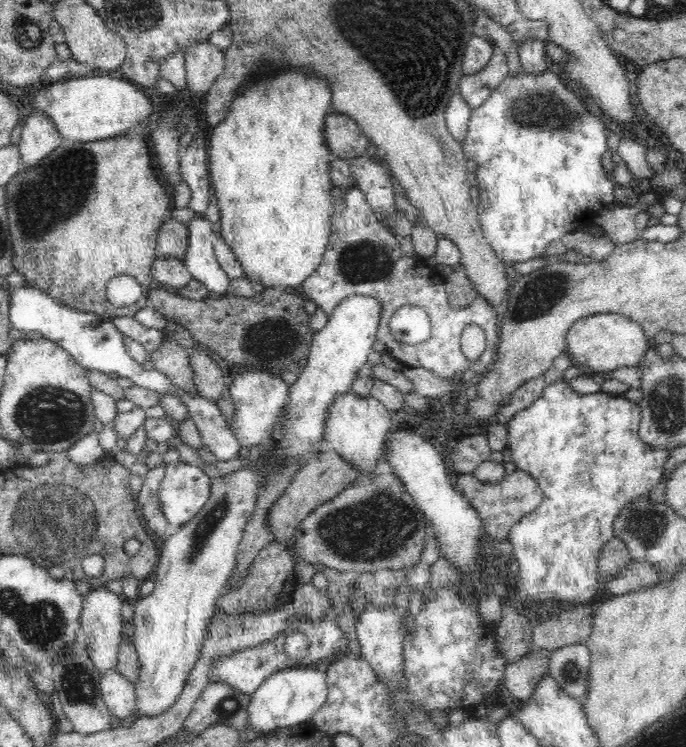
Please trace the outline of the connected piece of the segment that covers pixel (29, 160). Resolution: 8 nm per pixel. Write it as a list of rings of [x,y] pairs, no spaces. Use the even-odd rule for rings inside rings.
[[[40,112],[32,113],[30,117],[25,118],[18,144],[21,168],[36,166],[59,146],[61,137],[52,121]]]

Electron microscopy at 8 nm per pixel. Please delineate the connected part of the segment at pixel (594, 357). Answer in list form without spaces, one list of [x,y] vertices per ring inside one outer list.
[[[594,314],[580,319],[566,334],[565,349],[576,367],[603,375],[618,368],[638,367],[650,344],[647,333],[634,319],[622,314]]]

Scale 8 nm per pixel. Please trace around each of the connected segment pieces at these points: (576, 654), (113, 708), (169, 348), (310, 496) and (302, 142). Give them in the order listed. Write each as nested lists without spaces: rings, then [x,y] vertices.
[[[569,644],[551,651],[549,656],[549,673],[566,694],[584,699],[588,688],[591,654],[583,644]]]
[[[116,668],[101,675],[100,690],[111,717],[123,723],[134,712],[135,685]]]
[[[164,340],[152,354],[148,354],[148,362],[154,364],[156,370],[164,373],[172,384],[192,395],[198,395],[188,357],[182,345],[174,340]]]
[[[329,448],[310,457],[307,463],[296,472],[296,476],[286,487],[286,490],[283,490],[282,496],[268,508],[266,520],[272,531],[274,541],[279,543],[292,542],[292,536],[296,532],[298,522],[302,522],[318,506],[329,502],[348,484],[356,481],[360,473],[355,464],[348,463],[348,460],[344,460],[343,456]]]
[[[284,68],[284,70],[280,70],[278,74],[274,74],[270,78],[260,78],[260,80],[254,80],[254,82],[246,82],[246,84],[242,84],[242,87],[231,103],[230,112],[226,114],[226,118],[221,119],[213,128],[209,140],[209,175],[211,178],[209,183],[214,188],[214,196],[217,198],[221,239],[240,261],[240,266],[243,268],[243,278],[259,282],[265,289],[272,288],[280,293],[299,291],[302,282],[316,270],[317,266],[320,266],[331,234],[335,198],[330,195],[330,188],[332,188],[333,184],[331,183],[329,170],[331,169],[333,157],[327,145],[325,118],[328,116],[328,110],[332,104],[332,91],[330,91],[328,81],[323,76],[313,74],[311,70],[303,70],[303,68]]]

